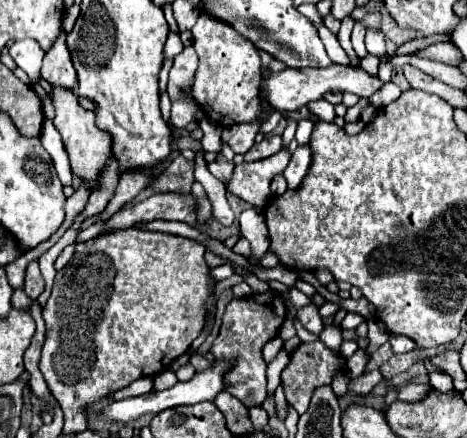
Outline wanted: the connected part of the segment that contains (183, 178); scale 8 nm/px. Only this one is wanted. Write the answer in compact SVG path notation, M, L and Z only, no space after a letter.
M179 155L148 188L142 190L138 196L126 203L122 209L129 207L132 203L142 202L158 193L190 193L194 181L193 161L188 161L183 156Z

